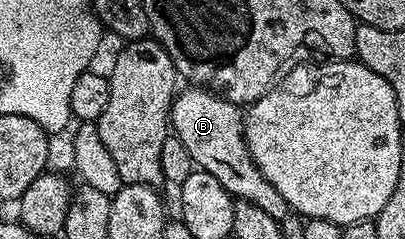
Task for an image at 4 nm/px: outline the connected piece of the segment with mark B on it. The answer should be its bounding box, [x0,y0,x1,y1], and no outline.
[170,87,292,222]

